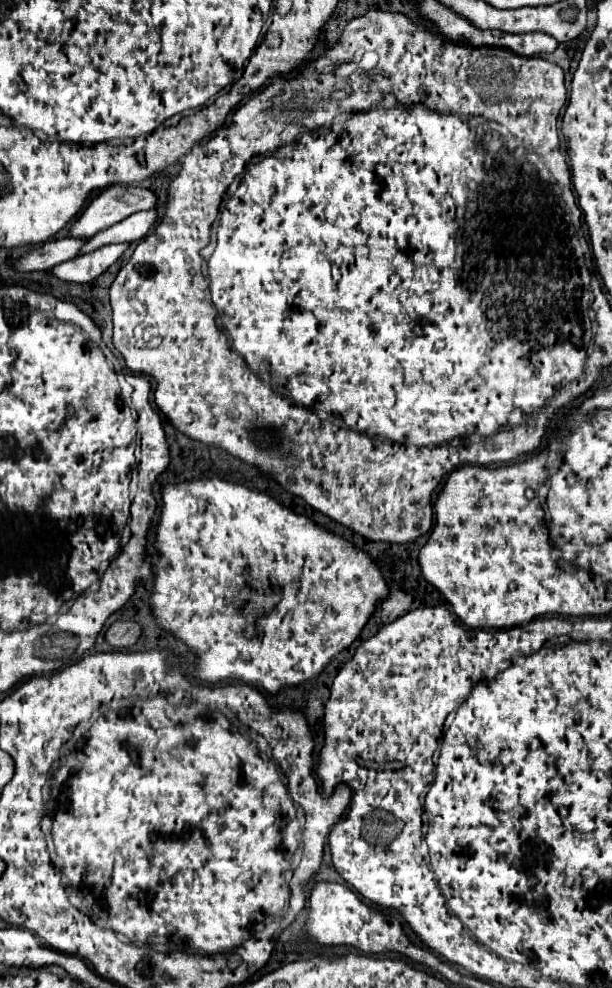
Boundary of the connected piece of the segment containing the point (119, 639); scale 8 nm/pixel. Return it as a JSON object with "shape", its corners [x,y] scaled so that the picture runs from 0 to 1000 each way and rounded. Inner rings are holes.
{"shape":[[[190,629],[186,633],[176,635],[170,647],[183,657],[209,657],[225,649],[229,641],[232,641],[232,637],[229,637],[225,631],[219,631],[219,629]]]}

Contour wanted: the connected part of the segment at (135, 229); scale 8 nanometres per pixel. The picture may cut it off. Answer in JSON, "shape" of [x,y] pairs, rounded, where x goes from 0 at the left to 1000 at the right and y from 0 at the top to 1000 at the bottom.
{"shape":[[[225,214],[212,220],[206,220],[203,224],[196,224],[193,228],[183,228],[163,236],[157,236],[154,240],[147,240],[127,258],[137,258],[137,256],[147,256],[160,250],[170,250],[170,248],[183,248],[183,246],[219,246],[219,244],[229,244],[232,240],[242,238],[245,230],[252,228],[255,224],[255,214]]]}

